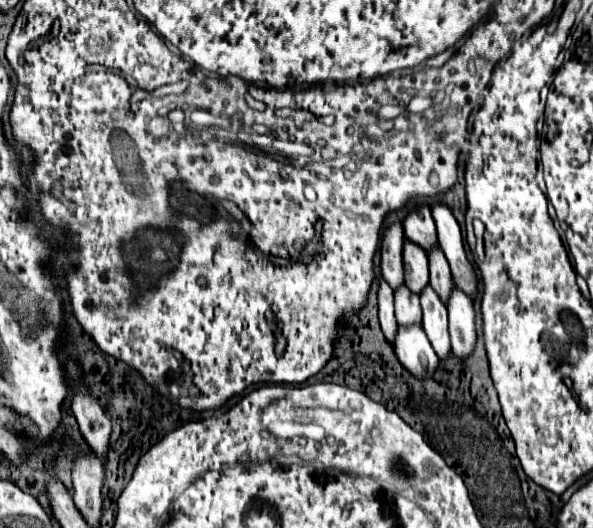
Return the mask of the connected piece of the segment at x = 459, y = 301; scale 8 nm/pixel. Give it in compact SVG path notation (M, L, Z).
M453 288L447 310L449 310L449 334L453 354L465 360L473 352L473 346L477 342L473 304L467 294L463 294L459 288Z

